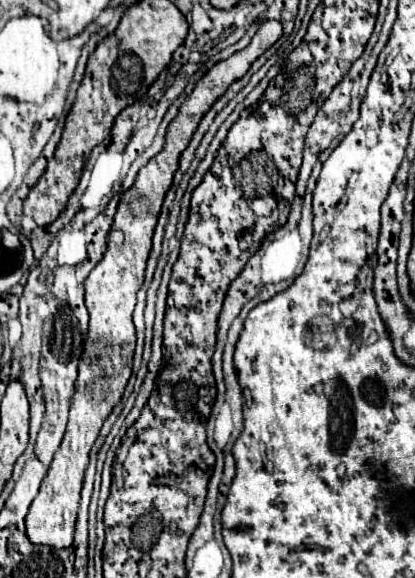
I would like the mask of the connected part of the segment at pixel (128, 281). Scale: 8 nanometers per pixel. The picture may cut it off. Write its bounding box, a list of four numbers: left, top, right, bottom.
[25,20,283,548]

